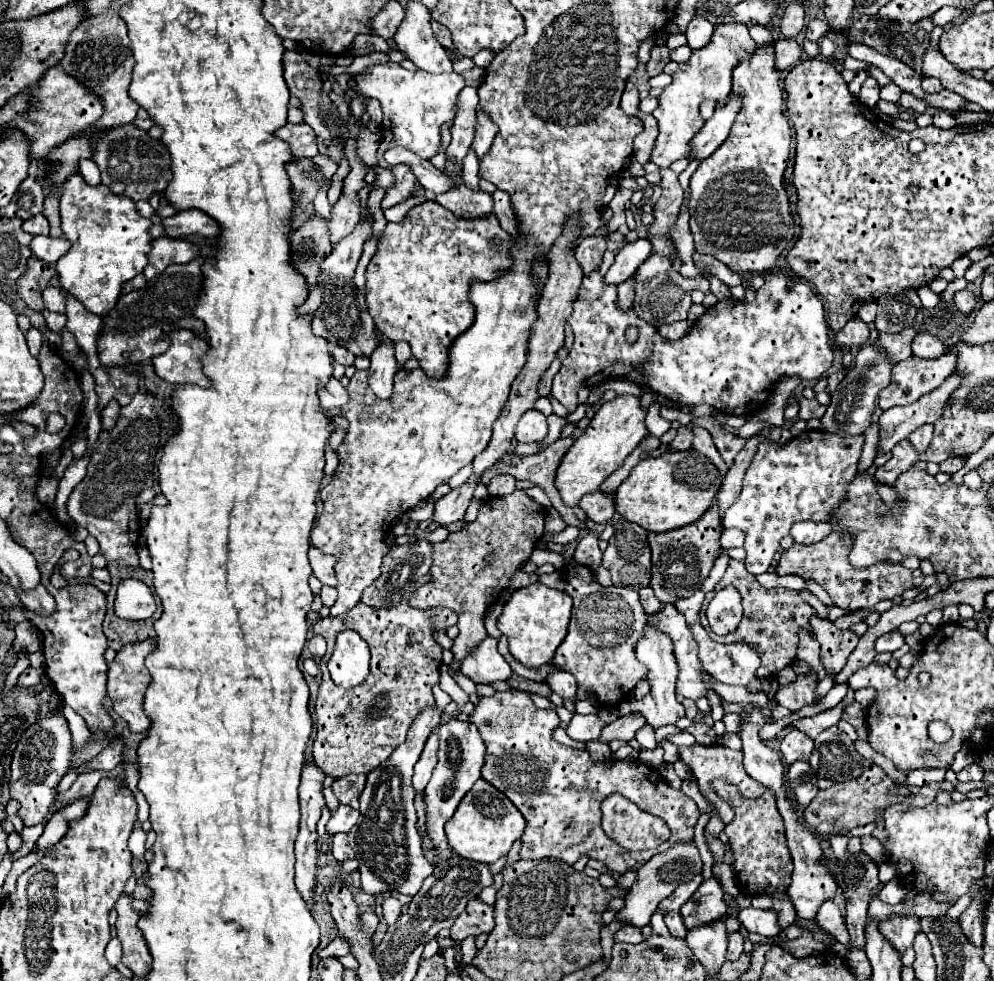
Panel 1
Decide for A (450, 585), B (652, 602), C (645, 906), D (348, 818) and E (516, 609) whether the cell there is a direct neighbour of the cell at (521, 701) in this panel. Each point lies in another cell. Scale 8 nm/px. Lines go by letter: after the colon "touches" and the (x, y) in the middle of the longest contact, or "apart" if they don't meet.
A: apart
B: apart
C: touches (675, 844)
D: apart
E: apart

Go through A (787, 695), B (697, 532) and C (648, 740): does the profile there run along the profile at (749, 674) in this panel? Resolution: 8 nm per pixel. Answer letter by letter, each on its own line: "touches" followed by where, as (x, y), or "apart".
A: apart
B: touches (687, 597)
C: apart

